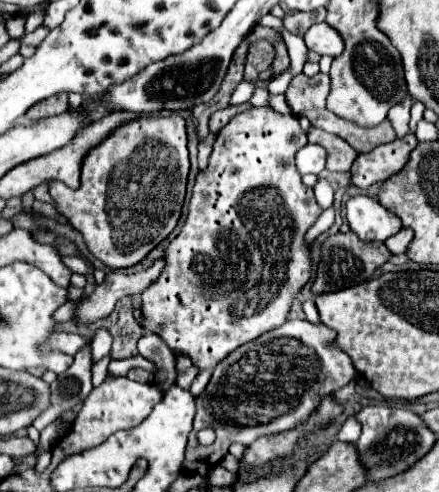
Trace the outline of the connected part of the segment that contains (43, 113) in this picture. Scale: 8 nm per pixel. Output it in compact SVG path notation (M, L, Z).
M57 94L53 98L47 98L47 100L31 106L31 110L27 110L25 118L39 120L39 118L47 118L47 116L57 116L57 114L63 114L67 108L69 108L67 94Z

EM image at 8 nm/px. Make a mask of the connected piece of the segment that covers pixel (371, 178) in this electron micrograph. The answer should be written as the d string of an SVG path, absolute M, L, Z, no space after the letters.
M409 132L391 144L383 144L367 154L359 154L351 166L351 182L357 188L369 188L375 182L385 182L397 174L409 160L411 150L417 146L417 138Z

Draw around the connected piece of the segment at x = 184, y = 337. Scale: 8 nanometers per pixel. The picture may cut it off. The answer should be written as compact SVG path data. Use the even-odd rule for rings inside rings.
M249 108L249 110L233 116L233 120L227 126L221 128L221 132L215 138L215 146L213 146L207 170L203 174L197 174L193 198L191 198L191 204L189 204L187 222L185 222L181 234L169 244L169 248L165 252L165 260L167 260L165 270L161 272L157 282L153 282L141 294L141 298L143 298L145 330L161 336L173 352L187 352L191 356L193 364L199 366L199 370L213 370L217 366L217 362L221 362L229 352L233 352L241 344L245 344L249 340L255 340L269 330L279 328L287 320L293 296L297 296L299 290L303 288L303 284L309 280L311 256L309 256L309 248L305 246L305 232L315 224L317 216L321 214L321 208L317 206L313 190L303 186L301 174L295 168L295 154L305 144L307 144L307 134L301 130L299 120L293 114L281 116L281 114L273 112L271 108Z

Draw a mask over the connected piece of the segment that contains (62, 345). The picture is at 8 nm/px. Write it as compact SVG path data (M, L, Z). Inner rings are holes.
M61 332L61 334L51 338L51 348L53 350L63 350L69 356L75 356L83 346L87 346L87 340L83 336L79 336L79 334Z

